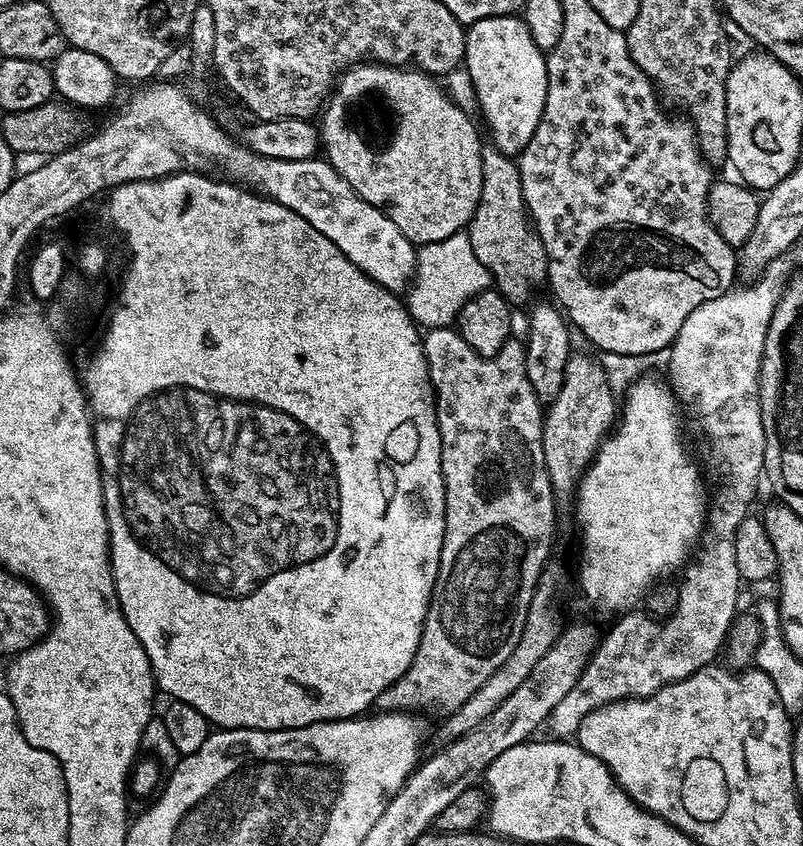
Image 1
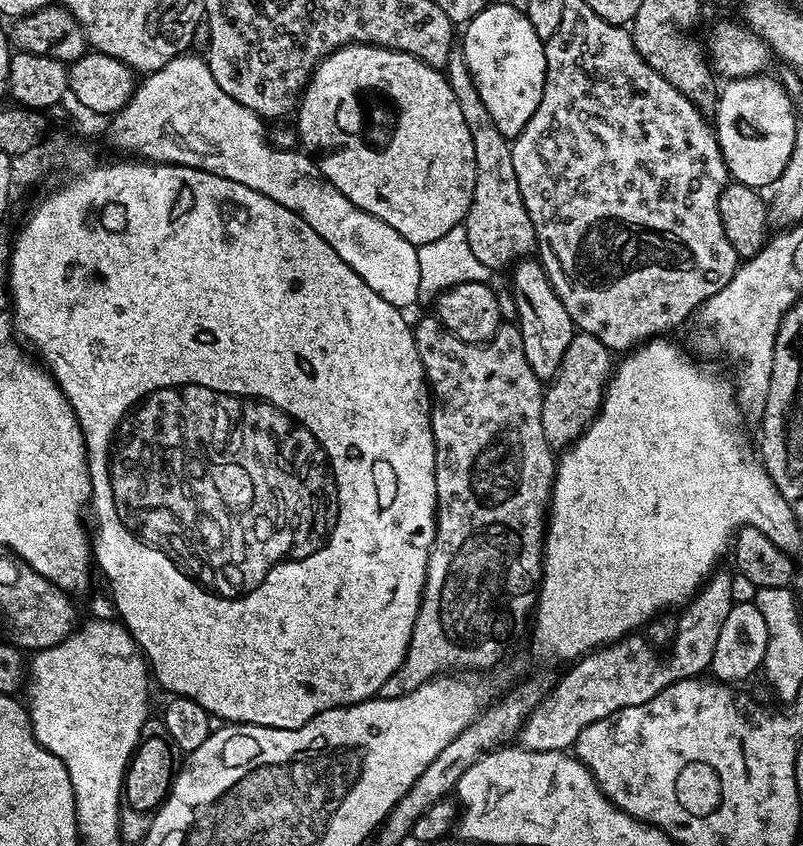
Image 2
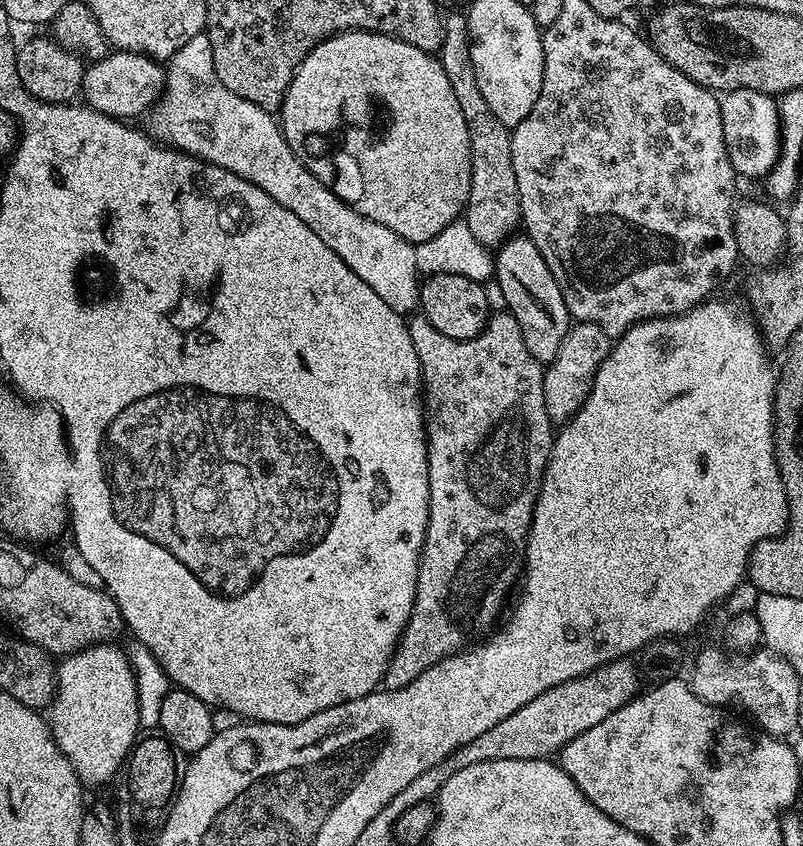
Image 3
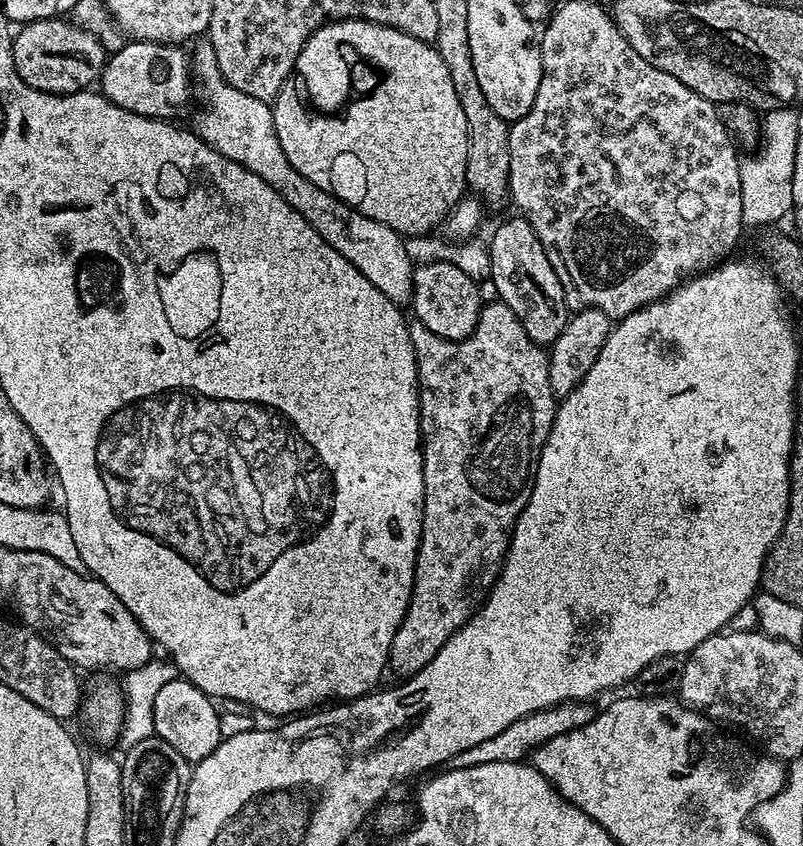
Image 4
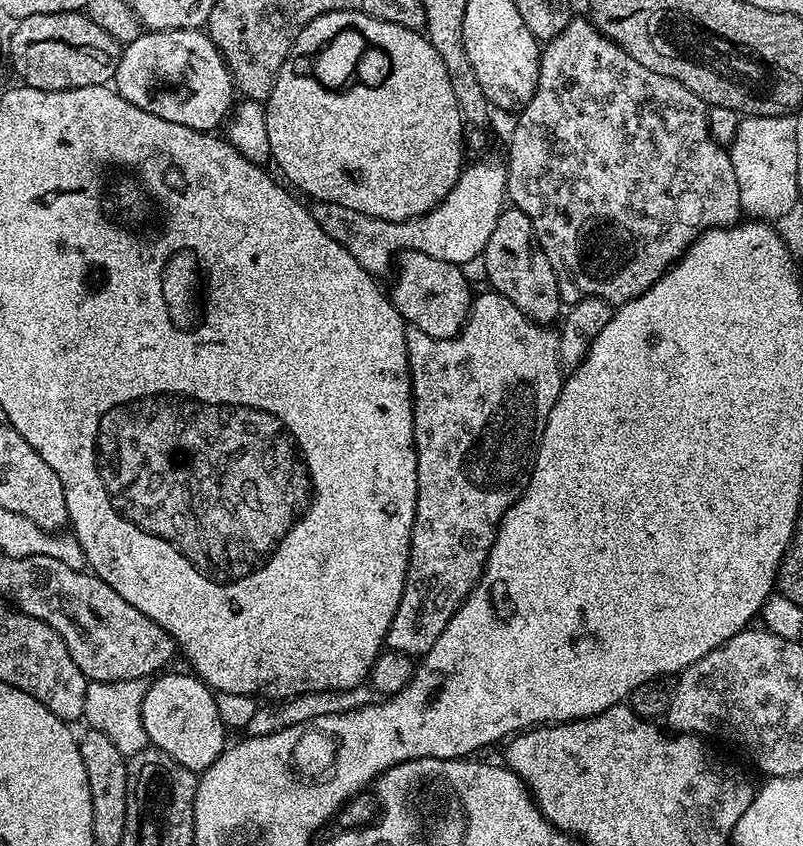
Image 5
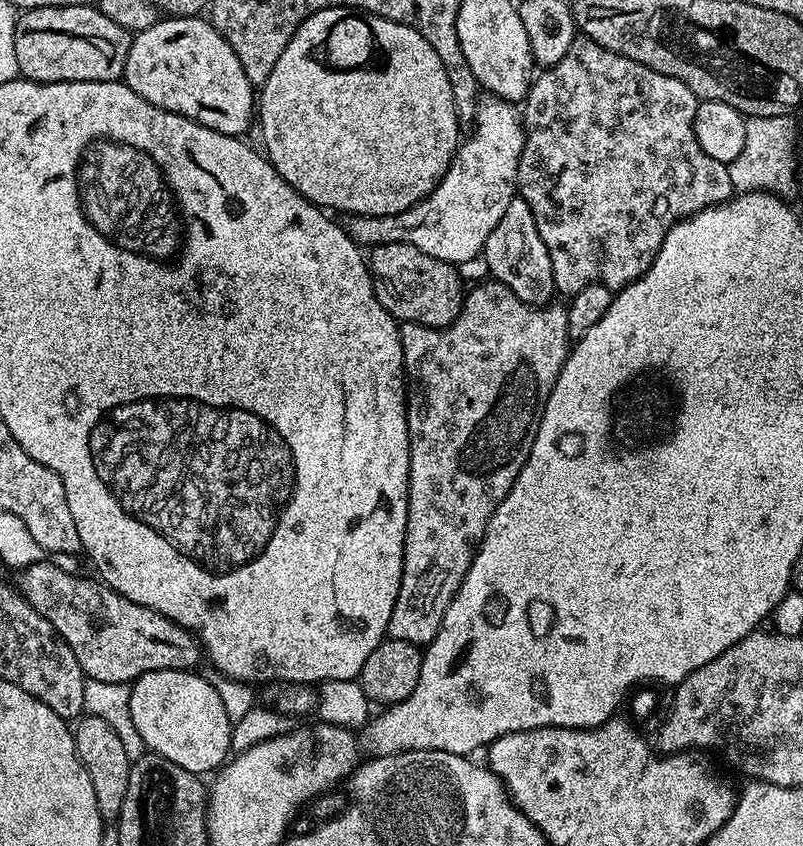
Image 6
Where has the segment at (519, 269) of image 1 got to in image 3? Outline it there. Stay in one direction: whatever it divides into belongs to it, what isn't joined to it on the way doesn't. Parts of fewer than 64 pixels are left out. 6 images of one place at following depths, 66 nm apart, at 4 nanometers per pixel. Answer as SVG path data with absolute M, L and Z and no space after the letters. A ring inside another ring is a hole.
M463 11L452 12L443 17L444 37L438 53L442 70L446 70L446 78L450 78L450 87L454 89L454 98L458 98L458 107L462 109L462 118L466 118L466 126L470 134L470 158L472 159L472 177L470 178L470 198L466 209L466 223L470 226L470 234L478 238L484 247L492 250L504 243L521 227L520 199L518 198L518 178L514 178L514 162L512 161L512 133L498 117L491 112L486 98L482 98L482 90L478 90L478 77L474 75L474 66L470 62L470 34L468 18Z

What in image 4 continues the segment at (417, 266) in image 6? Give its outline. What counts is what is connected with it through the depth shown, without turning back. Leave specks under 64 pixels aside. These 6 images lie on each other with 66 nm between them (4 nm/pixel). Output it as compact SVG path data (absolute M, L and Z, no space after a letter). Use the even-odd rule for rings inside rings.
M435 260L429 264L421 264L412 273L412 299L410 309L417 321L426 326L434 334L444 340L465 340L471 336L478 326L482 299L481 285L470 278L470 274L462 274L458 266L445 260Z

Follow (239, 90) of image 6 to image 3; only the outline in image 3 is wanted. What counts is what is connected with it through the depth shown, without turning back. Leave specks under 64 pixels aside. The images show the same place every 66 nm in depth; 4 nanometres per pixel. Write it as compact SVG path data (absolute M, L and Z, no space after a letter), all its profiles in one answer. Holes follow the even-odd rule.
M109 51L100 60L92 60L84 69L82 100L85 105L107 116L127 121L128 116L143 117L164 90L165 69L151 56L140 52Z

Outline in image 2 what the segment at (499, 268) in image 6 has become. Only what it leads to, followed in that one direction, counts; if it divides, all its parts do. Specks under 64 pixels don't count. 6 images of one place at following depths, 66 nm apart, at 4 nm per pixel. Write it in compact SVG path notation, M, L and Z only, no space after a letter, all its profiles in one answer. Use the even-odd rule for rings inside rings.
M536 258L517 260L511 265L512 272L512 304L516 307L515 323L522 334L522 354L526 354L526 362L530 362L530 370L542 382L555 378L562 366L562 354L566 354L566 346L570 346L574 335L574 325L570 314L566 314L566 306L562 306L562 298L554 290L543 264Z

